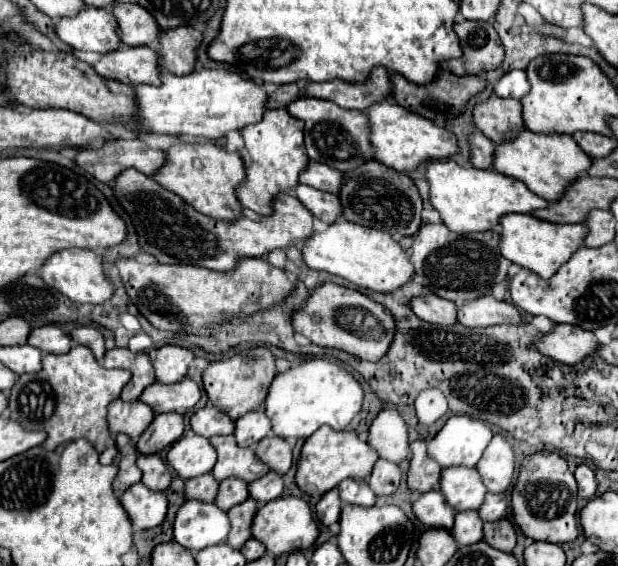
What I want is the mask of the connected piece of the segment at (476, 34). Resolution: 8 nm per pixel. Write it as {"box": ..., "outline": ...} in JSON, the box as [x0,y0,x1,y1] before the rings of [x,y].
{"box":[444,22,504,74],"outline":[[[458,22],[454,26],[464,56],[458,60],[444,62],[444,68],[450,72],[464,74],[480,74],[498,68],[504,62],[504,46],[500,42],[498,32],[490,22]]]}

